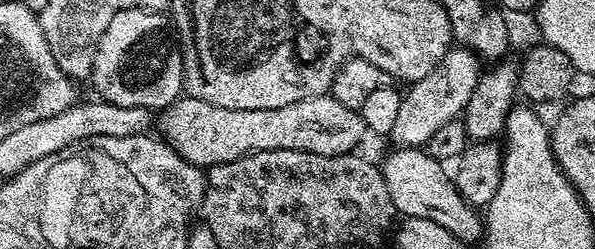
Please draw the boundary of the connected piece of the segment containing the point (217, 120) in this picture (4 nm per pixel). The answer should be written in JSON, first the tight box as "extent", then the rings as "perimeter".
{"extent":[159,94,367,169],"perimeter":[[[332,94],[311,97],[307,101],[295,101],[295,105],[283,105],[279,109],[255,109],[254,111],[251,109],[223,109],[219,105],[211,105],[202,99],[182,97],[176,99],[170,107],[164,108],[164,110],[160,112],[159,127],[160,123],[160,138],[164,140],[164,142],[168,143],[169,146],[173,148],[173,152],[179,157],[183,157],[188,163],[202,169],[208,169],[210,167],[214,167],[215,165],[219,165],[220,163],[226,163],[227,161],[241,159],[244,155],[251,155],[255,151],[274,151],[275,149],[291,149],[292,151],[306,151],[307,153],[319,153],[320,155],[348,155],[356,152],[358,148],[360,148],[357,146],[360,145],[361,138],[366,138],[367,135],[365,130],[365,122],[361,119],[361,112],[347,109],[347,105],[339,105],[339,101],[335,101]]]}

